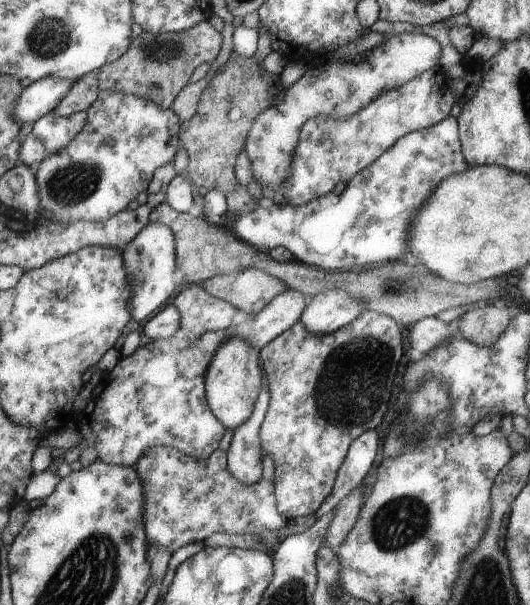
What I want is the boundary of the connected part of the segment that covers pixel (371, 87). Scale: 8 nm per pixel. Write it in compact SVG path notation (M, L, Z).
M404 32L391 34L384 43L366 52L361 60L340 60L336 62L328 60L322 69L307 69L299 80L286 89L284 99L276 107L263 109L256 116L256 120L253 121L252 128L249 129L244 151L251 161L255 182L263 189L268 188L274 191L281 189L290 180L301 132L309 120L324 114L336 121L347 121L359 110L369 106L379 95L393 88L398 89L426 70L432 69L438 64L441 51L440 43L429 34Z

